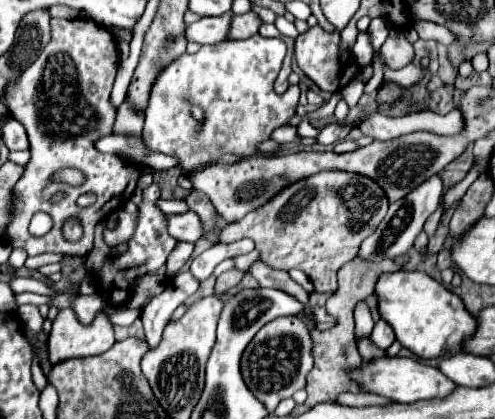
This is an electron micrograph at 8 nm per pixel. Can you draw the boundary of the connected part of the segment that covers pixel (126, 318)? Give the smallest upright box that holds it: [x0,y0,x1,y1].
[107,308,141,326]

